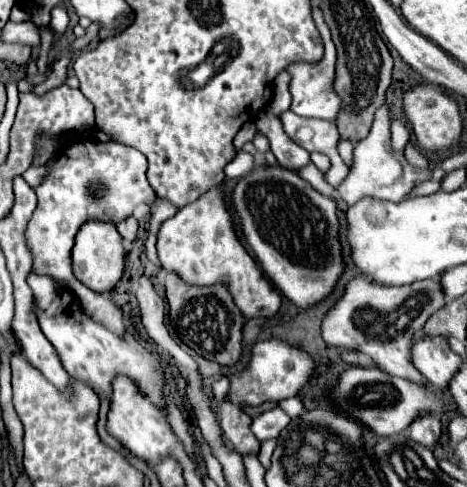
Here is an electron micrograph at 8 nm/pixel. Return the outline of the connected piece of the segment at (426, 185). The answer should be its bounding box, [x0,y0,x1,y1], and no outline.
[409,180,439,196]

